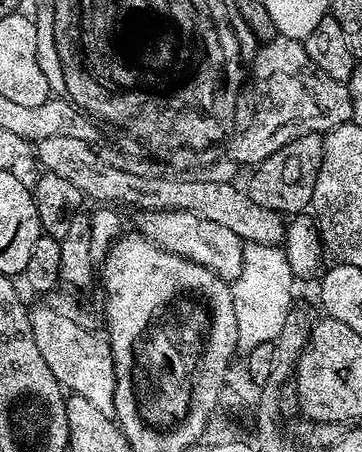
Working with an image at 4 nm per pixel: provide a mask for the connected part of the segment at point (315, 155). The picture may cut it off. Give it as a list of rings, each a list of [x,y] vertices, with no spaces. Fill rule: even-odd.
[[[317,133],[298,137],[290,141],[273,155],[268,155],[262,162],[255,164],[252,176],[248,179],[246,190],[254,205],[262,205],[262,209],[278,211],[285,217],[295,217],[307,212],[314,197],[314,181],[318,181],[318,169],[322,169],[322,153],[324,152],[324,135]]]

